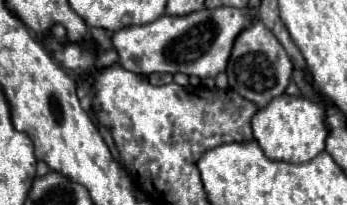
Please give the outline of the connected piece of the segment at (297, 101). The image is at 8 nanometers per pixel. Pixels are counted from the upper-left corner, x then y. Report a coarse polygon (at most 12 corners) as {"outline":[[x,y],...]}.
{"outline":[[281,94],[251,120],[271,160],[325,150],[323,108]]}

